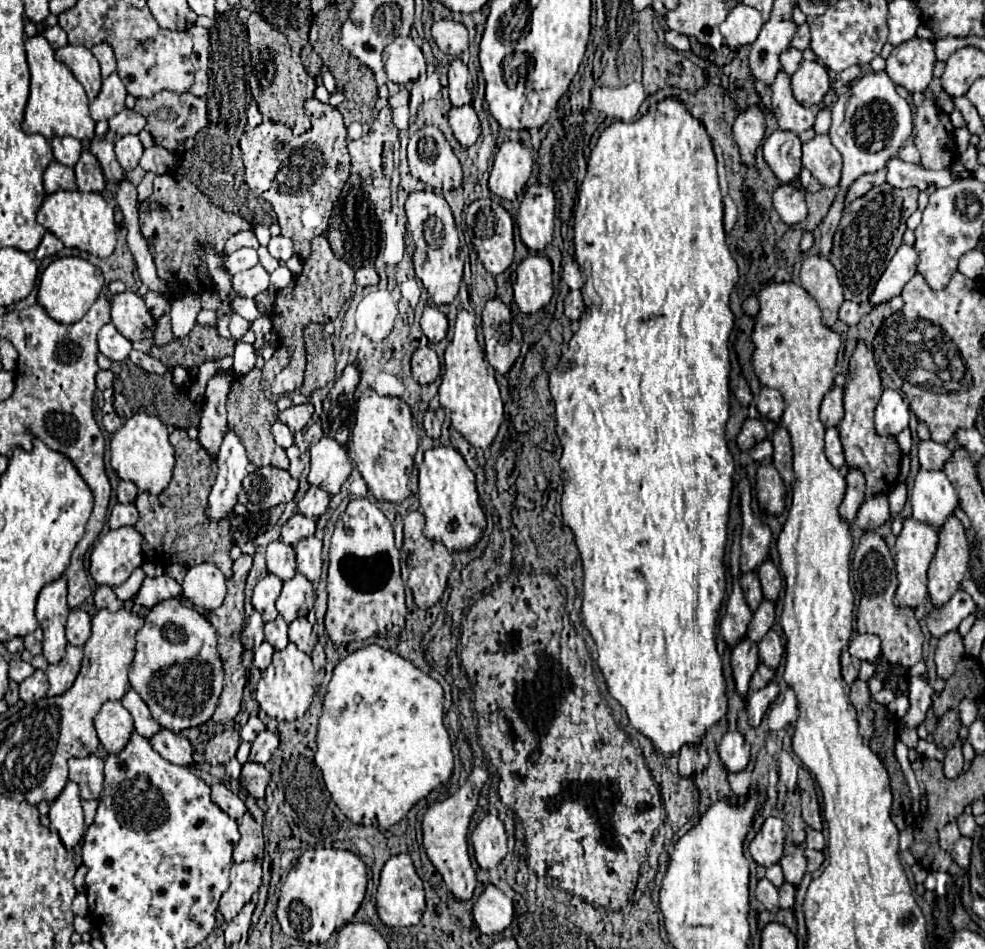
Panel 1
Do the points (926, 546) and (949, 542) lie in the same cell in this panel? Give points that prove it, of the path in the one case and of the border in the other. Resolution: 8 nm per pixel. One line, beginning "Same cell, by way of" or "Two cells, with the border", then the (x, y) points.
Two cells, with the border (929, 596), (927, 573), (930, 562), (937, 550), (939, 529)

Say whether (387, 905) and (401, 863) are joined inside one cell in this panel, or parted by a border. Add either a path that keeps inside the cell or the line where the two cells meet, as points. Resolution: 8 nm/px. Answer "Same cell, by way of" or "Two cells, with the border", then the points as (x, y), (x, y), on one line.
Same cell, by way of (389, 881)

